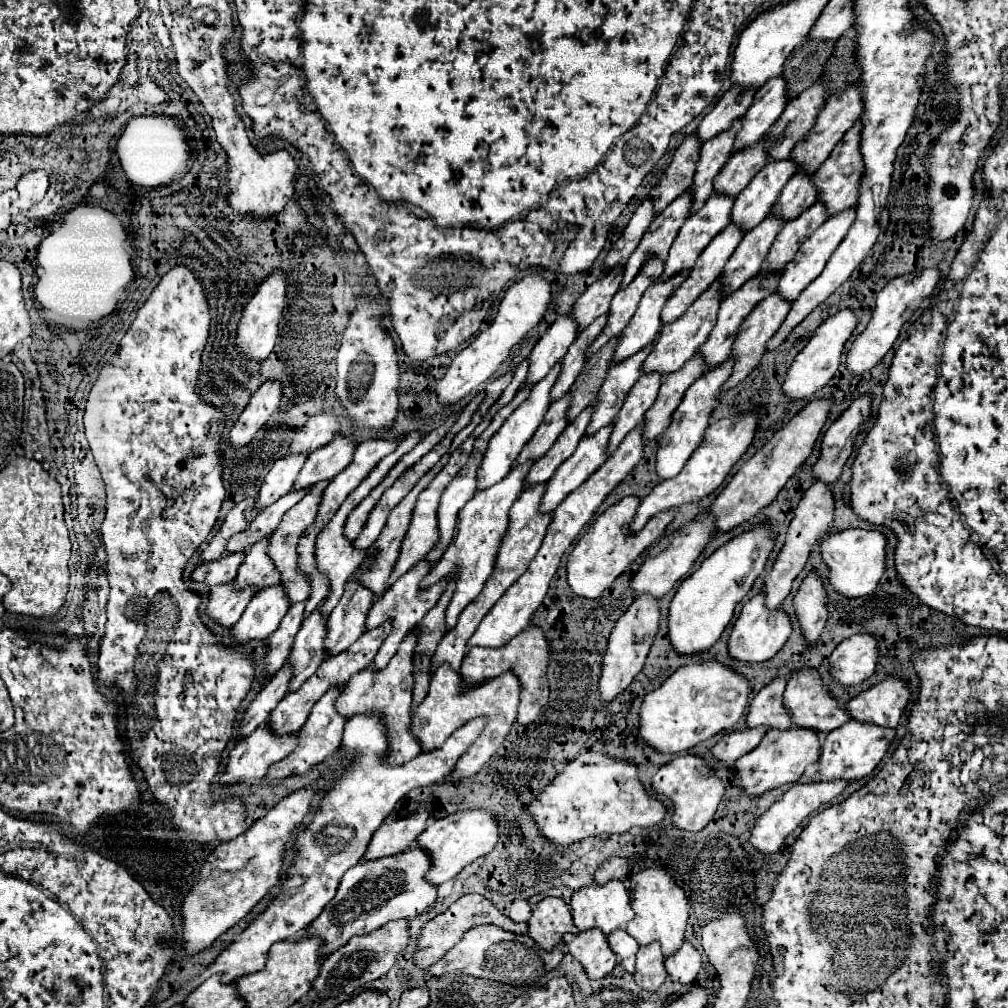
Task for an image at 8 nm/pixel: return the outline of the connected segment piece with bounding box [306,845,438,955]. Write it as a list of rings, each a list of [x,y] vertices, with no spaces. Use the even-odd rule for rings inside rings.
[[[416,845],[400,855],[358,863],[346,871],[336,897],[328,907],[324,907],[306,935],[320,935],[324,939],[320,955],[330,955],[338,947],[346,945],[352,935],[370,933],[394,919],[414,919],[424,915],[438,899],[438,887],[432,887],[432,883],[424,879],[430,865],[432,859],[428,859],[428,855],[424,855]]]

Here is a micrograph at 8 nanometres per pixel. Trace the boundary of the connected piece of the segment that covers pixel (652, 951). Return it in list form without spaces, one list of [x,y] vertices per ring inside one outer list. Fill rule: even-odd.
[[[650,943],[646,947],[640,947],[636,955],[636,973],[634,981],[638,987],[646,991],[656,991],[668,973],[664,971],[664,955],[660,951],[660,943]]]

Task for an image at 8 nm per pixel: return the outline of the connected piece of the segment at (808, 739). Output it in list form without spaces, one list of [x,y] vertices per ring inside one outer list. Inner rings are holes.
[[[790,727],[788,731],[768,731],[754,751],[734,763],[738,785],[748,795],[762,795],[764,791],[770,791],[784,783],[798,781],[804,775],[806,767],[820,759],[822,739],[824,735],[816,735],[816,731],[800,731],[798,727]]]

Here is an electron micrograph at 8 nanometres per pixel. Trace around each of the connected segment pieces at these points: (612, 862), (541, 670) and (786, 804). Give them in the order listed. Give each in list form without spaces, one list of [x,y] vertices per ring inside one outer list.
[[[610,857],[598,867],[594,881],[596,883],[608,883],[612,879],[622,879],[628,875],[628,871],[630,871],[630,863],[626,857]]]
[[[530,625],[520,635],[512,637],[504,647],[472,647],[462,661],[460,675],[466,685],[476,685],[512,669],[520,677],[520,683],[522,683],[518,723],[528,725],[540,715],[542,707],[548,703],[548,697],[550,697],[550,681],[546,675],[548,657],[550,657],[550,641],[544,637],[542,627]]]
[[[832,779],[832,781],[816,781],[816,783],[796,783],[794,787],[790,787],[784,797],[780,801],[776,801],[764,815],[760,815],[756,819],[756,825],[752,829],[752,837],[750,837],[750,843],[762,851],[762,853],[776,853],[782,845],[784,845],[784,839],[802,825],[802,821],[812,815],[814,811],[818,811],[820,805],[832,801],[834,797],[838,797],[844,787],[848,783],[844,783],[842,779]]]

